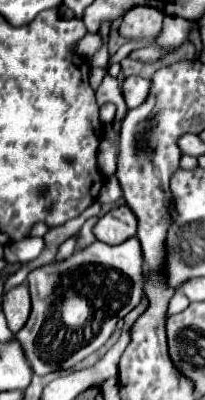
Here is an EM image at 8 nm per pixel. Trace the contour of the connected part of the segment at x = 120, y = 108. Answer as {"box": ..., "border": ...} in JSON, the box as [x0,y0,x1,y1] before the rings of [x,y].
{"box":[95,74,129,124],"border":[[[105,74],[105,78],[103,78],[101,86],[97,88],[95,96],[97,96],[97,102],[99,102],[99,104],[105,104],[105,102],[113,102],[113,104],[115,104],[115,108],[117,108],[115,124],[121,124],[121,120],[125,118],[125,112],[127,112],[129,108],[127,108],[123,96],[121,96],[117,78],[111,78],[111,74]]]}

